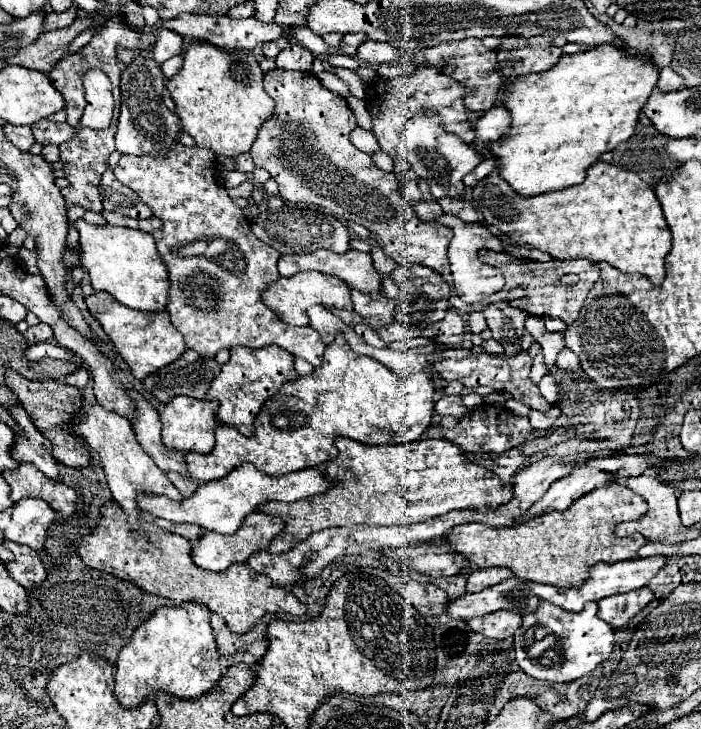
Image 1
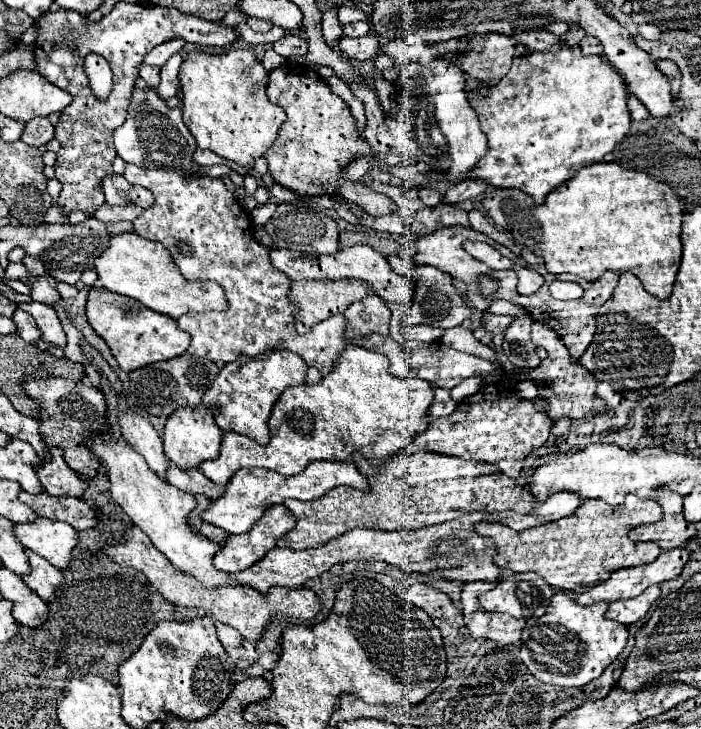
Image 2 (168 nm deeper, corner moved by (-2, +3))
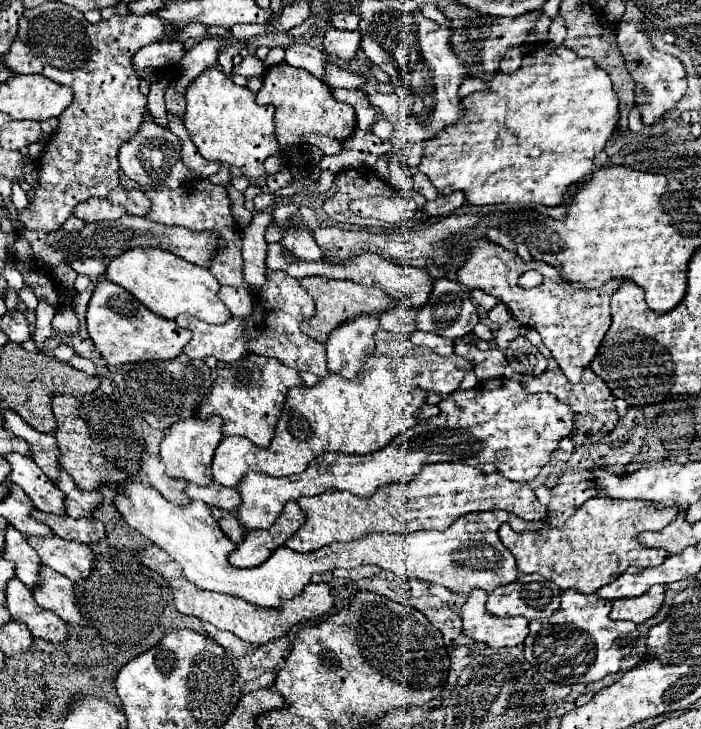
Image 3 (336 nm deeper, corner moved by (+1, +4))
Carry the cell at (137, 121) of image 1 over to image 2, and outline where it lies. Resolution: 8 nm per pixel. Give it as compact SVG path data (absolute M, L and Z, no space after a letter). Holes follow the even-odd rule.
M135 88L129 110L127 110L127 120L123 126L115 130L115 150L117 156L123 158L127 164L143 166L143 168L153 168L153 170L191 170L193 172L193 152L197 148L195 138L187 130L187 126L181 120L181 110L169 110L167 104L157 96L155 90L141 90Z

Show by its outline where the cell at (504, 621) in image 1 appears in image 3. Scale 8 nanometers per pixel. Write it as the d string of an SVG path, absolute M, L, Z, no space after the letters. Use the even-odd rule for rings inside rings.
M474 589L462 605L464 633L474 641L490 647L514 647L528 635L528 619L524 617L496 617L484 609L486 591Z

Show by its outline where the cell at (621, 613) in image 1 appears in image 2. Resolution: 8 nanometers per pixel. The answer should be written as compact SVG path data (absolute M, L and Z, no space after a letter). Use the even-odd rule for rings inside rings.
M649 586L643 594L635 596L635 598L629 598L629 600L617 600L617 602L611 602L609 604L609 610L607 610L607 618L609 620L617 620L625 626L631 626L635 622L639 622L641 618L647 616L649 608L653 606L653 602L661 596L661 590L659 586Z

